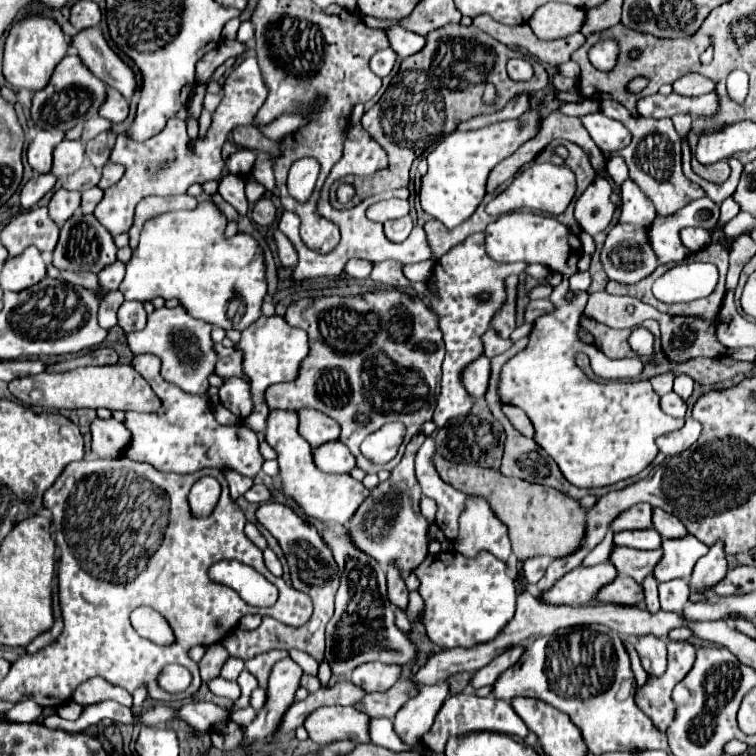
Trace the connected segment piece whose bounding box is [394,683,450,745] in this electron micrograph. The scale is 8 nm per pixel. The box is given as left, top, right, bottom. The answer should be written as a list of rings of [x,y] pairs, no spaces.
[[[448,683],[422,687],[414,701],[408,701],[394,717],[394,731],[406,743],[414,745],[432,727],[432,721],[448,697]]]

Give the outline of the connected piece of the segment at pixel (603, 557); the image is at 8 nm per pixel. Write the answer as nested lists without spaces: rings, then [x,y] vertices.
[[[608,531],[606,533],[606,537],[604,537],[604,541],[602,543],[598,543],[588,555],[586,555],[586,559],[584,559],[584,565],[598,565],[598,563],[606,563],[608,561],[608,557],[610,557],[610,553],[612,553],[612,549],[614,549],[614,541],[612,541],[612,531]]]

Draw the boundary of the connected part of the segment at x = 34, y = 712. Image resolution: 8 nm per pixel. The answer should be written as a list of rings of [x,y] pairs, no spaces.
[[[31,699],[17,703],[5,715],[4,719],[9,722],[34,722],[42,713],[43,708]]]

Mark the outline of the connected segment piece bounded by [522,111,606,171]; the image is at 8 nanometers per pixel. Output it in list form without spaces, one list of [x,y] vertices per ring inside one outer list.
[[[554,111],[548,117],[542,119],[542,125],[536,133],[534,139],[530,139],[528,143],[524,143],[526,149],[526,159],[522,159],[522,163],[530,163],[552,139],[568,139],[576,145],[580,145],[588,157],[590,163],[596,171],[604,171],[606,165],[598,165],[598,161],[602,161],[602,151],[596,147],[596,143],[590,139],[590,135],[586,133],[586,129],[582,127],[582,123],[578,121],[578,117],[564,117],[562,113]]]

